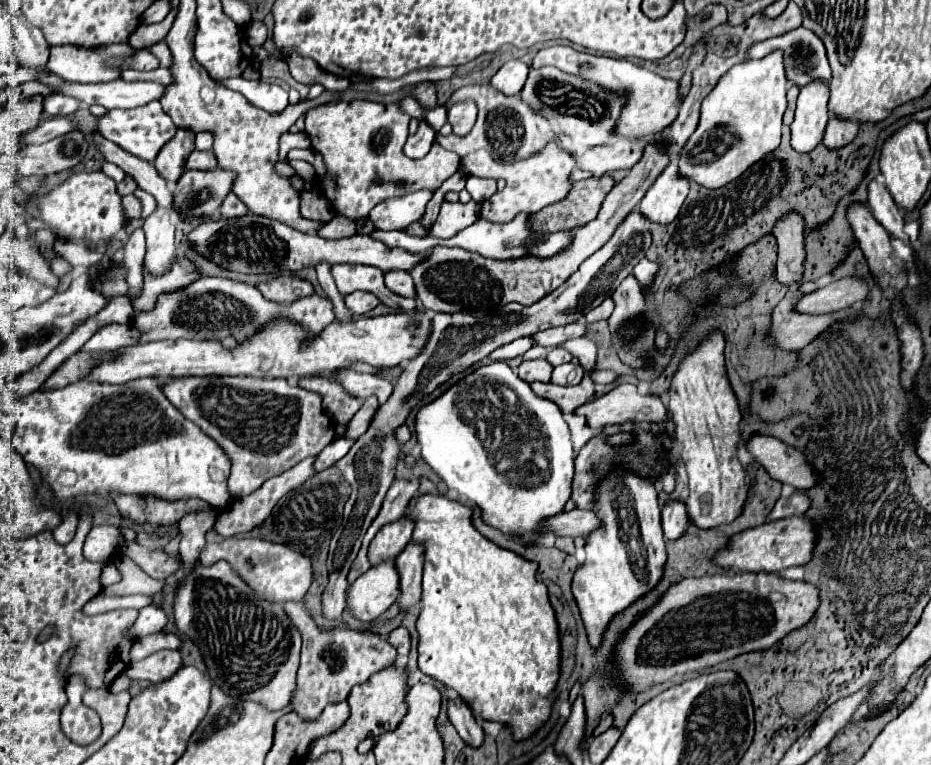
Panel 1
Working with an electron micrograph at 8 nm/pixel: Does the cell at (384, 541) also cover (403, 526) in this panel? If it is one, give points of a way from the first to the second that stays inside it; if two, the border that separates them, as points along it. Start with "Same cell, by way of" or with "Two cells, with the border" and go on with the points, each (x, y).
Same cell, by way of (392, 542), (396, 530)

